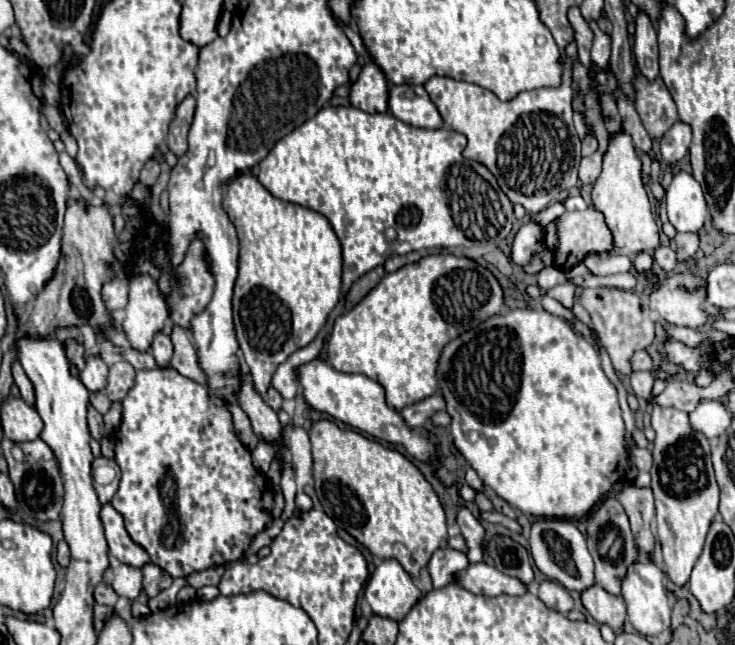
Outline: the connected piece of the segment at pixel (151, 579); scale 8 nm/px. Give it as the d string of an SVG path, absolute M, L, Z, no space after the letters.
M146 564L142 568L142 572L144 572L144 578L146 578L146 580L142 580L142 586L144 586L144 592L150 598L154 598L158 592L162 592L164 588L168 588L172 584L172 578L168 576L168 572L164 572L156 564Z

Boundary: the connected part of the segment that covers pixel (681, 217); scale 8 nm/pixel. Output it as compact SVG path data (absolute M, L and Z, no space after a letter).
M678 170L666 188L668 220L678 232L698 232L708 216L708 206L700 182L684 170Z

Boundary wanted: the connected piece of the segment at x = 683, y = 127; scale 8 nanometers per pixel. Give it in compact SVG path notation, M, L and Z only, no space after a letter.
M676 122L660 142L660 156L668 164L678 164L686 154L692 140L692 128L686 122Z

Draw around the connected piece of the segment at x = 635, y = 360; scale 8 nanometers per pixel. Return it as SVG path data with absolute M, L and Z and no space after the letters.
M638 350L630 358L630 366L632 366L632 370L652 370L652 358L648 356L646 350Z

